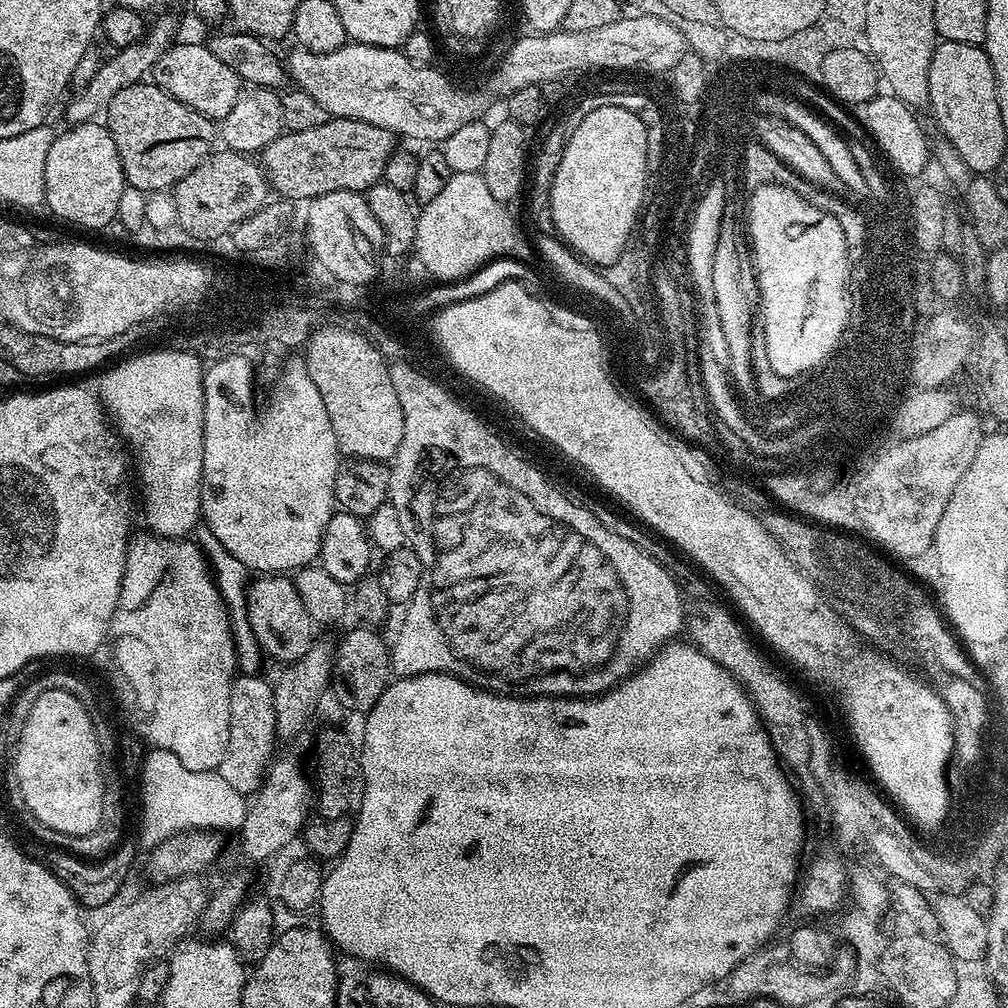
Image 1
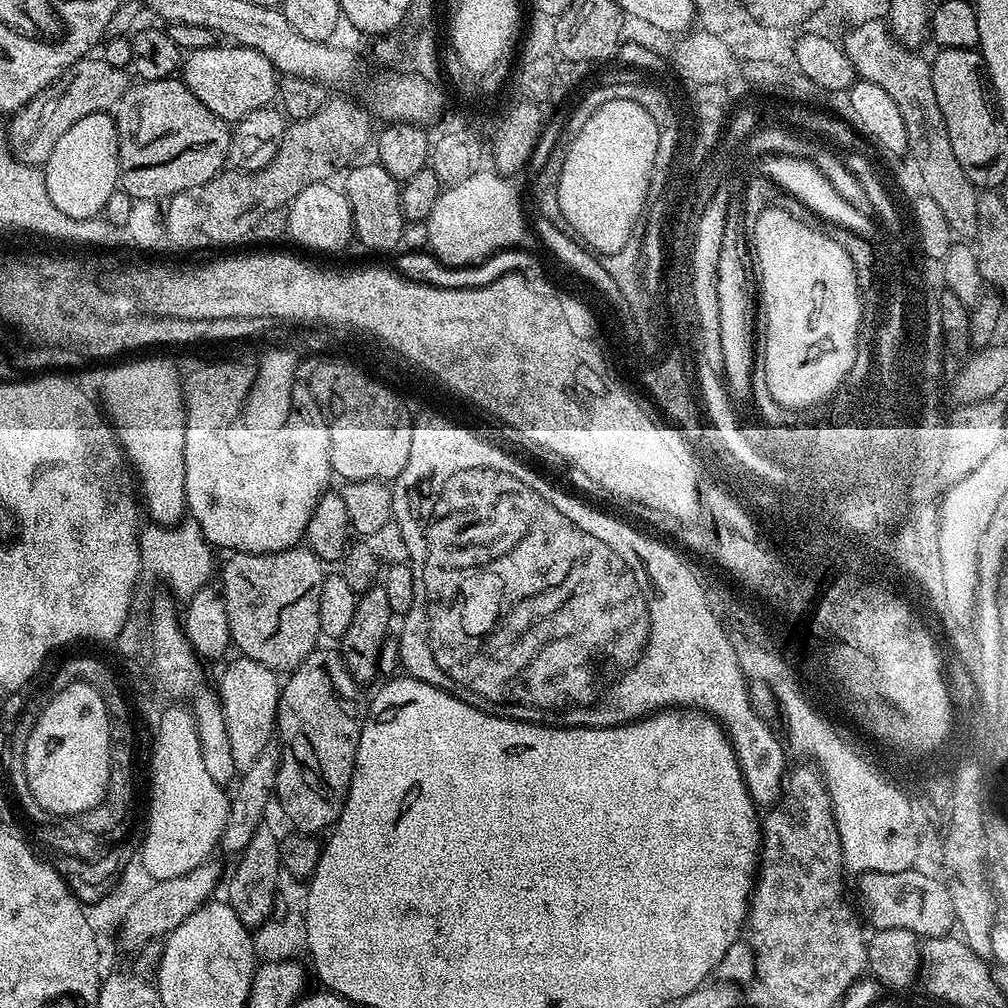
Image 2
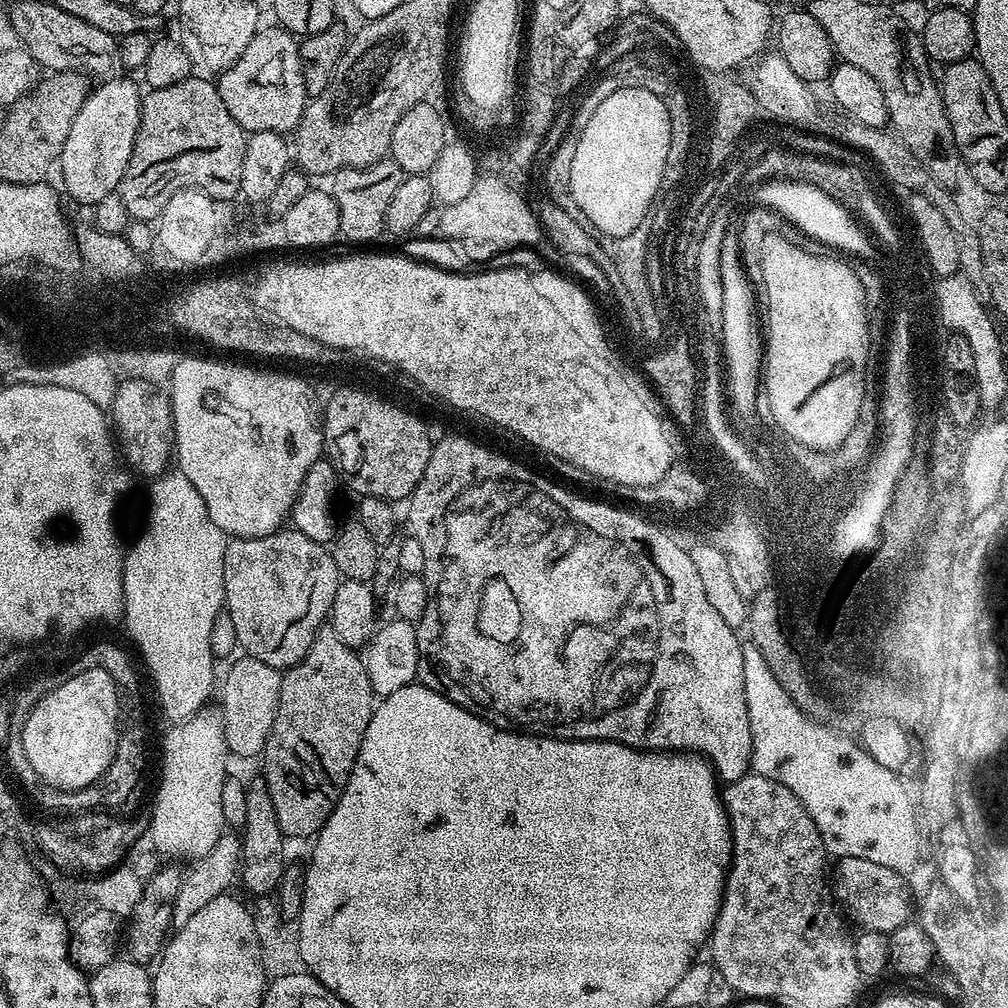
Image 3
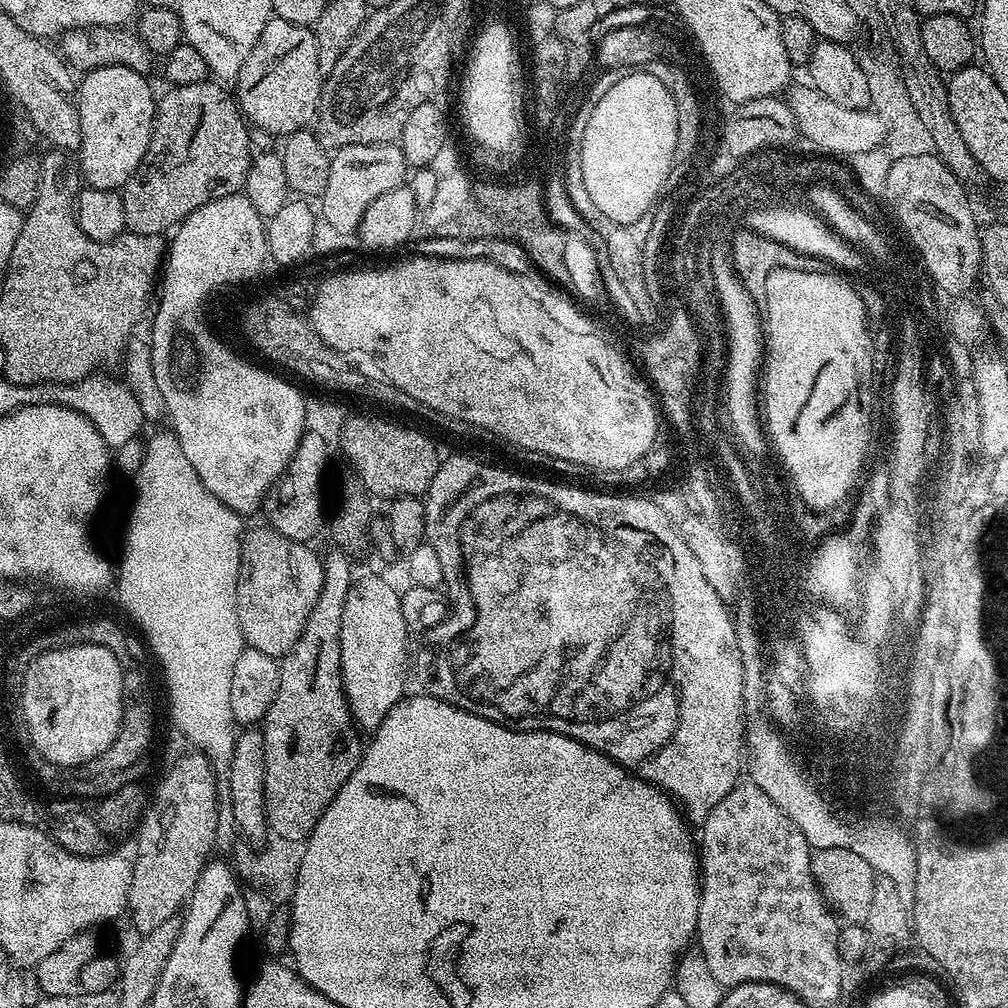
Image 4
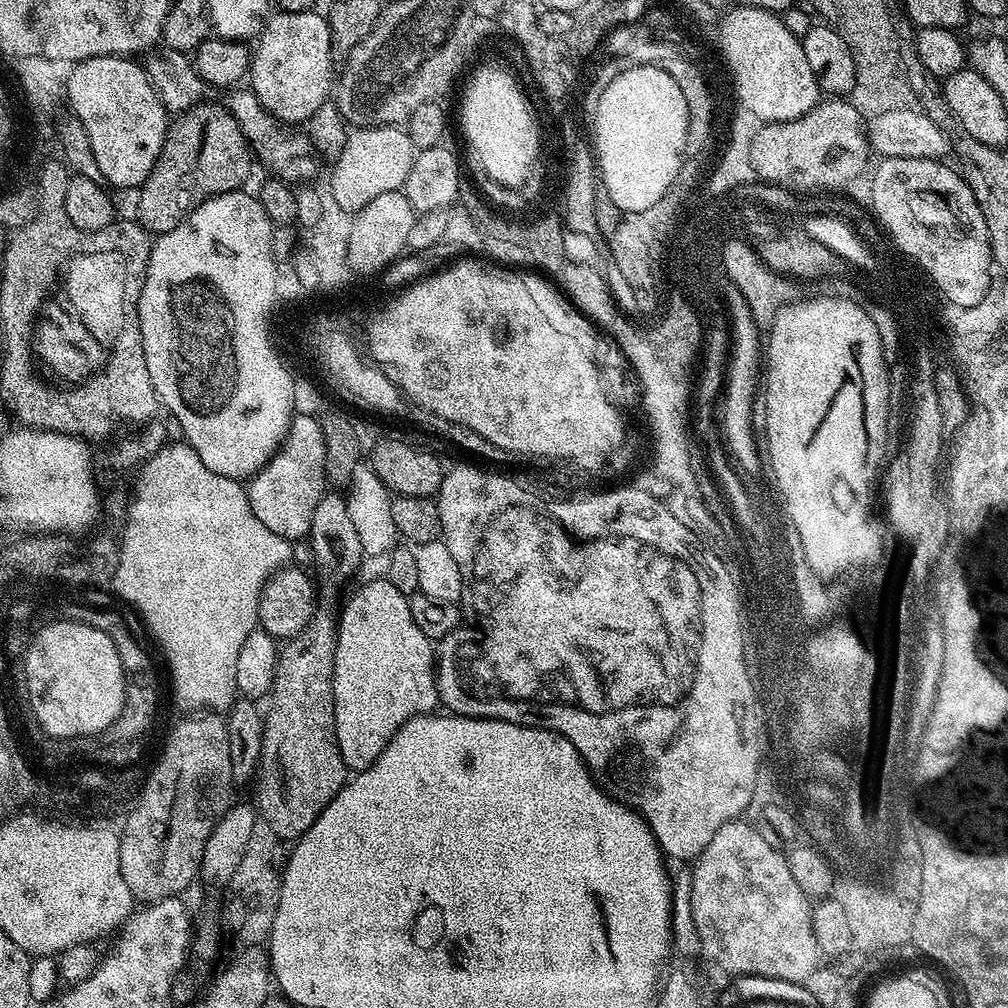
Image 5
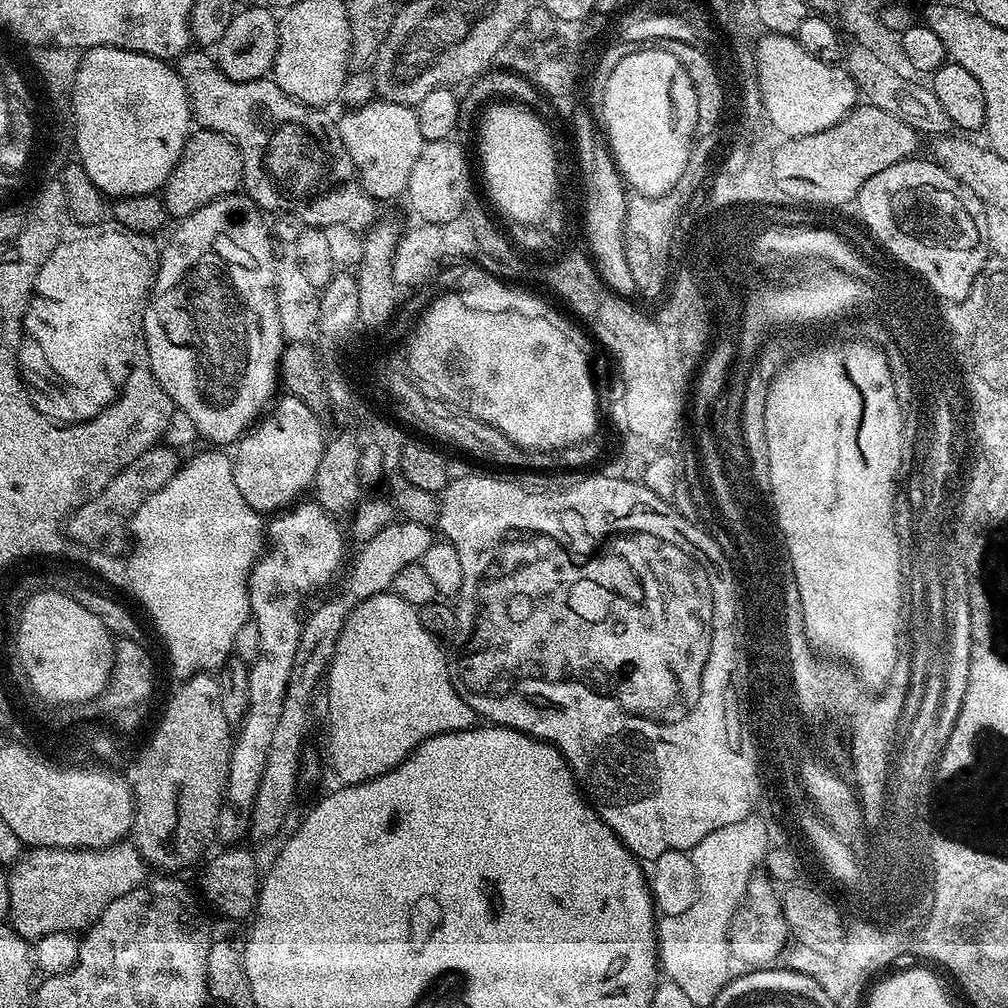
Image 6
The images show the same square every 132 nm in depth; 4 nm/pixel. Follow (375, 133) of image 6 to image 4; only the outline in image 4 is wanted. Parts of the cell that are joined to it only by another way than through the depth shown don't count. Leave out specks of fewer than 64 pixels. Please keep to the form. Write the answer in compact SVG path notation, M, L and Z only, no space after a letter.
M396 142L391 144L351 144L335 149L329 162L329 178L326 181L326 188L318 197L319 215L324 222L330 222L339 230L352 228L353 225L359 227L362 222L362 214L366 214L370 202L375 202L381 194L386 194L405 183L409 172L410 166L402 154L399 143Z

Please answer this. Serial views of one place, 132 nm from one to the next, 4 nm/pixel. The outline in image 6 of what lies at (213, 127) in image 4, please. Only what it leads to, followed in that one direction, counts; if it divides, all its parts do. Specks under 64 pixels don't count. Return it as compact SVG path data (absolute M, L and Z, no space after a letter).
M196 130L189 135L170 178L164 183L164 209L169 217L183 218L194 214L208 203L232 196L243 183L242 154L232 138L217 132Z

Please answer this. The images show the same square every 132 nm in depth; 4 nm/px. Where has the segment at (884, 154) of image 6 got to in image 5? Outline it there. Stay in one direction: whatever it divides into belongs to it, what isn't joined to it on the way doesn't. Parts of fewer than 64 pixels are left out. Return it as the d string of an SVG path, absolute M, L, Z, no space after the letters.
M824 98L815 104L802 118L788 120L781 129L768 128L768 132L760 132L760 140L756 140L756 148L752 148L752 160L756 160L756 168L783 183L808 187L847 186L846 181L856 176L863 167L870 164L870 145L866 131L866 120L862 113L852 105L848 98Z

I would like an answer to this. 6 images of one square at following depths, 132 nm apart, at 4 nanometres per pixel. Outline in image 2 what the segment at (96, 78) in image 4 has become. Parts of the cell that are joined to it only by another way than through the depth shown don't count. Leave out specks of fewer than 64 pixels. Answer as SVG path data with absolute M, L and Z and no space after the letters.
M99 112L86 114L86 118L74 122L74 126L54 142L54 150L50 150L50 158L43 164L42 171L50 202L54 202L62 214L75 220L99 217L120 183L115 119L108 112Z

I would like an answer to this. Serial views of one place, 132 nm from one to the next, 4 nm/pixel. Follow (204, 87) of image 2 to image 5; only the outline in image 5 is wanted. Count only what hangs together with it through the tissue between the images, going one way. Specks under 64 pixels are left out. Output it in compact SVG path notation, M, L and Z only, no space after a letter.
M273 11L264 23L264 29L260 32L254 44L252 62L250 65L250 90L255 94L262 106L275 116L277 120L288 126L296 126L301 122L307 122L323 103L327 102L334 92L334 72L332 76L332 31L328 25L327 15L319 11L307 12L281 12Z

